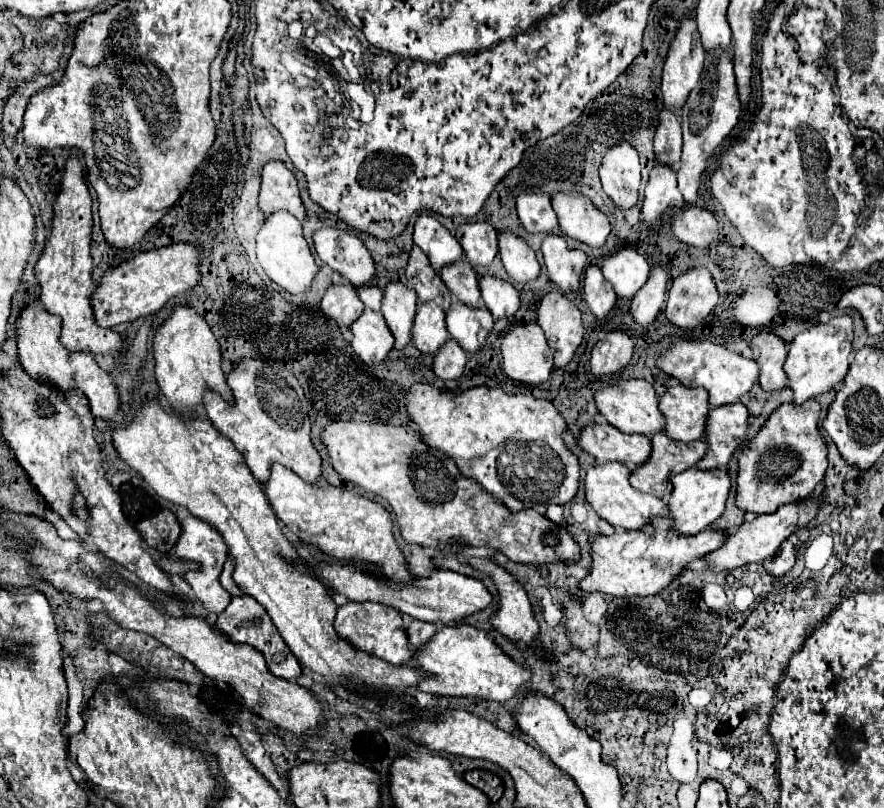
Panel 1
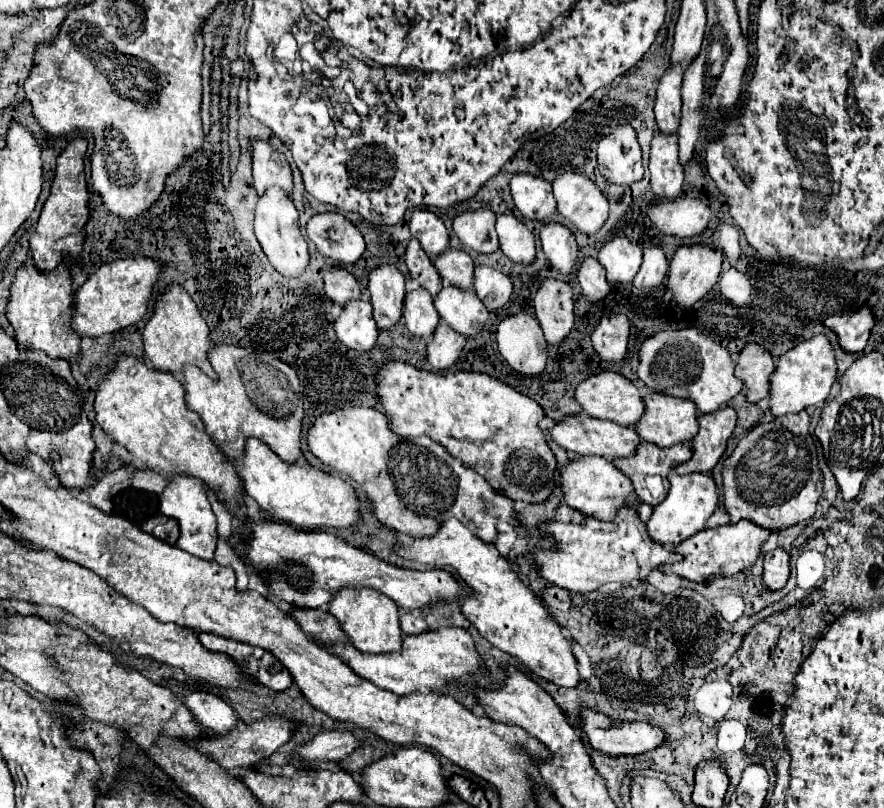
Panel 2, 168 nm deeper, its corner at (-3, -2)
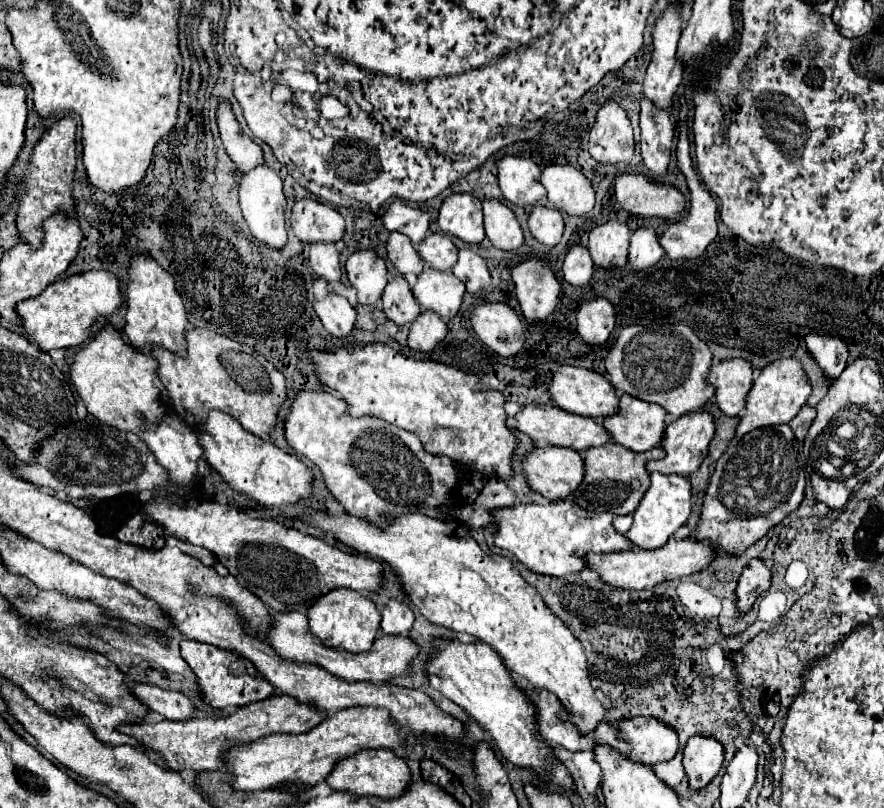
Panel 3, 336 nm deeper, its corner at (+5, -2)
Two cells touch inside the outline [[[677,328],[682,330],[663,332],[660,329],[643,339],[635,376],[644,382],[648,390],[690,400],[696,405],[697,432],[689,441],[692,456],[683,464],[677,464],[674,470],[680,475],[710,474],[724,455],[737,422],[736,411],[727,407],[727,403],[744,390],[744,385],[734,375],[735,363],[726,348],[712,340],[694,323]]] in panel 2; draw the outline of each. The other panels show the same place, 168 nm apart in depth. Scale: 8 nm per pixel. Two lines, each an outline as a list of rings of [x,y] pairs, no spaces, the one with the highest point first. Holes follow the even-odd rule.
[[[694,323],[677,328],[682,328],[682,330],[663,332],[664,330],[660,329],[660,331],[643,339],[642,344],[640,344],[638,369],[635,376],[644,382],[644,386],[648,390],[690,400],[693,405],[696,405],[698,414],[712,413],[720,408],[727,407],[728,401],[744,390],[743,383],[734,375],[735,363],[732,361],[730,353],[721,344],[702,332],[700,328],[697,328]]]
[[[723,407],[715,412],[697,415],[697,432],[689,441],[692,456],[683,464],[677,464],[680,475],[711,473],[727,448],[737,422],[736,411]]]

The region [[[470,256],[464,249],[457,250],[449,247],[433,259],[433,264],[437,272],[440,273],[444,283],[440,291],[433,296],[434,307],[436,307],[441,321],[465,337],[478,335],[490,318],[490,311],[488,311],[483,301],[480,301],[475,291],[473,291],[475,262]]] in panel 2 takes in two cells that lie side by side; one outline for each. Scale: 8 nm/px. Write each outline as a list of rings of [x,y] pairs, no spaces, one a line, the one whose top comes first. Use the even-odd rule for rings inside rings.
[[[448,248],[433,259],[433,264],[444,284],[456,285],[464,290],[473,290],[475,262],[464,249]]]
[[[444,284],[435,293],[433,304],[441,321],[465,337],[478,335],[490,318],[490,311],[478,299],[475,291],[452,284]]]

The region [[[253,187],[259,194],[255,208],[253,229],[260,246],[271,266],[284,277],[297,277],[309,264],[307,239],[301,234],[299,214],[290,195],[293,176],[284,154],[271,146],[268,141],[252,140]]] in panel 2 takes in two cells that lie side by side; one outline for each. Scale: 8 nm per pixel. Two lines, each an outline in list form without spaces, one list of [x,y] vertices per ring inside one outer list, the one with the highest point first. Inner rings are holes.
[[[252,140],[251,146],[253,187],[257,194],[270,186],[278,186],[290,194],[293,176],[285,155],[268,141]]]
[[[270,186],[259,195],[255,208],[253,229],[271,266],[284,277],[297,277],[309,264],[307,239],[301,234],[298,209],[289,193],[278,186]]]

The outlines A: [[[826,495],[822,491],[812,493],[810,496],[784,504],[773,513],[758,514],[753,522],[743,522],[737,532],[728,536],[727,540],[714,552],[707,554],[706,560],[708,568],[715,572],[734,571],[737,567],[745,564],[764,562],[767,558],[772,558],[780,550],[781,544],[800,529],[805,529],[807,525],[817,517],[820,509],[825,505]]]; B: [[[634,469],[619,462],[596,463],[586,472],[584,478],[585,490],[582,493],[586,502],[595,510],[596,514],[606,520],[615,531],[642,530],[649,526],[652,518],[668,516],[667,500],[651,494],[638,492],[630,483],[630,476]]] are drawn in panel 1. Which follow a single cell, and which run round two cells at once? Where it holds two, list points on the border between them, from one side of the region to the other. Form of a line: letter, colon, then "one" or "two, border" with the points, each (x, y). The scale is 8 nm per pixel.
A: one
B: one

